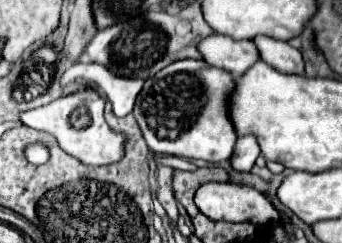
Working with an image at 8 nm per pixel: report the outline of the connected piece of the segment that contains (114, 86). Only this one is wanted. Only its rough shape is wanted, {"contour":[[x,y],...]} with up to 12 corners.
{"contour":[[90,60],[72,66],[126,116],[144,80],[118,78]]}

